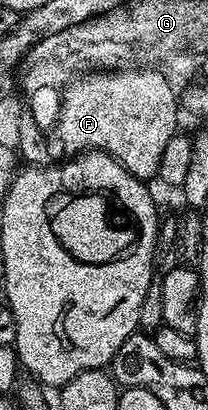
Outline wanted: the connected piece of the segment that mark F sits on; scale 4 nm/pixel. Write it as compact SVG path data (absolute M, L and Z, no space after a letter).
M156 68L110 70L70 76L60 86L61 99L51 107L53 117L24 118L17 149L28 164L54 166L67 156L96 150L107 152L141 180L156 178L165 145L180 130L180 100Z

